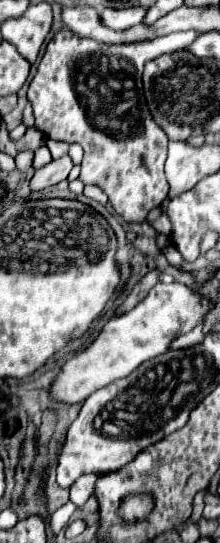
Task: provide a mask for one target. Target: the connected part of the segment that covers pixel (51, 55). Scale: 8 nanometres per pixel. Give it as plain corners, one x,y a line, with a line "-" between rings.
62,28
48,42
42,62
38,64
38,70
30,82
28,100
32,102
38,130
42,130
46,136
54,140
62,140
68,144
70,142
82,144
84,160
82,160
80,180
85,185
92,184
106,192
108,202
105,206
112,208
112,212
118,216
120,222
121,220
146,222
148,212
158,208
168,198
168,182
164,176
168,136
160,126
156,126
146,106
144,90
142,90
144,64
162,54
188,48
196,40
196,36
198,36
196,32
172,32
168,36
160,36
154,40
108,46
88,38
80,38
72,34
68,28

